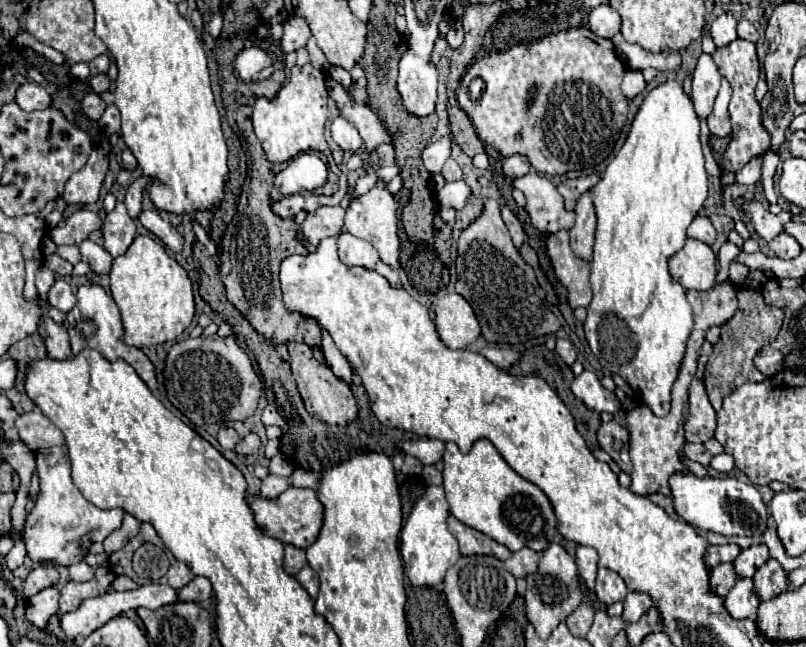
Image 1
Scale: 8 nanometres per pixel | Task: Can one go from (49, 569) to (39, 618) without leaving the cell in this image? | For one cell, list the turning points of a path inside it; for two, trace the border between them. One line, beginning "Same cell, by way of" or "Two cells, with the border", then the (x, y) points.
Two cells, with the border (26, 600), (28, 600), (32, 595), (38, 594), (39, 592), (41, 592), (41, 590), (46, 590), (51, 586), (56, 586)

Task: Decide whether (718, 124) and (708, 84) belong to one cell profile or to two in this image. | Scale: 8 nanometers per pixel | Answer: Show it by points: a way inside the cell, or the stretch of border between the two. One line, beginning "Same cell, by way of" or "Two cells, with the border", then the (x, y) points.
Two cells, with the border (706, 119), (707, 116), (712, 112), (712, 107), (716, 95), (719, 93), (722, 78)

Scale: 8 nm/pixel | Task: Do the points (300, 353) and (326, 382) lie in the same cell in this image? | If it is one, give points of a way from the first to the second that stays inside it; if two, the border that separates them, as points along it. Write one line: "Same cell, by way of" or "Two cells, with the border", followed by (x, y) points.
Same cell, by way of (324, 384)

